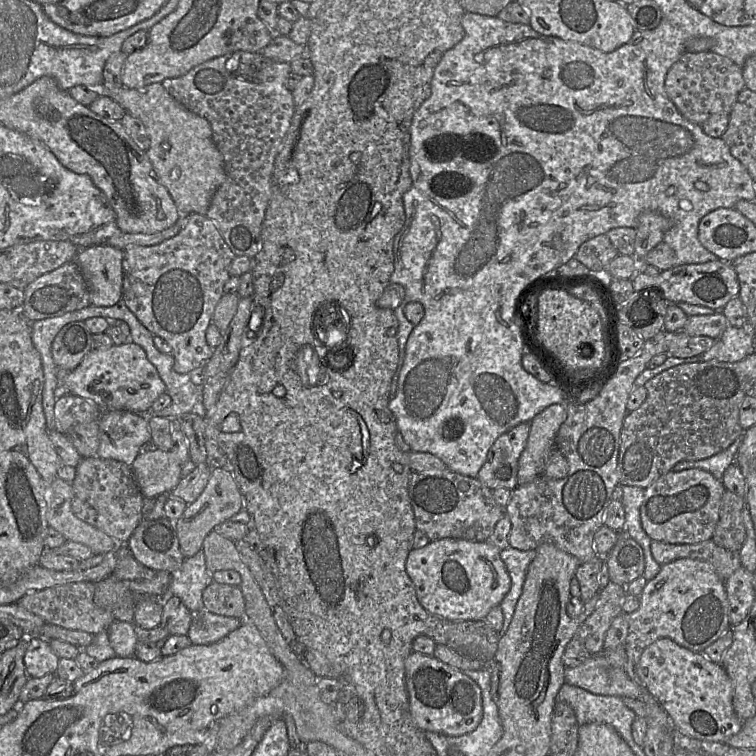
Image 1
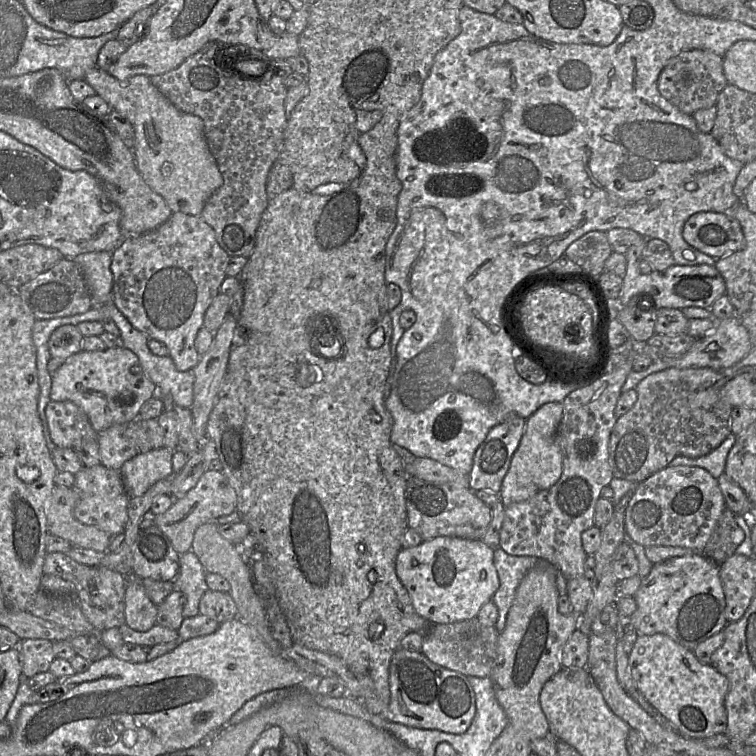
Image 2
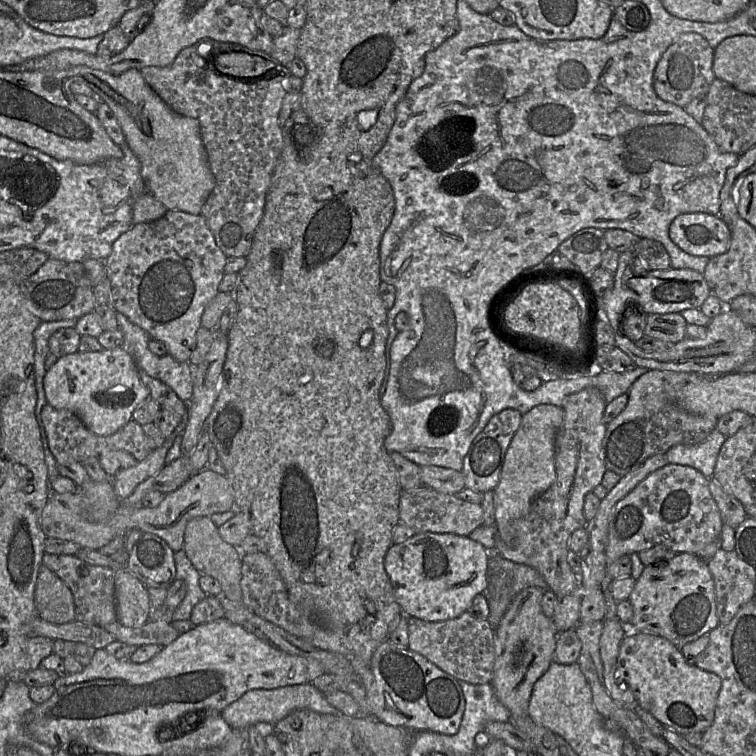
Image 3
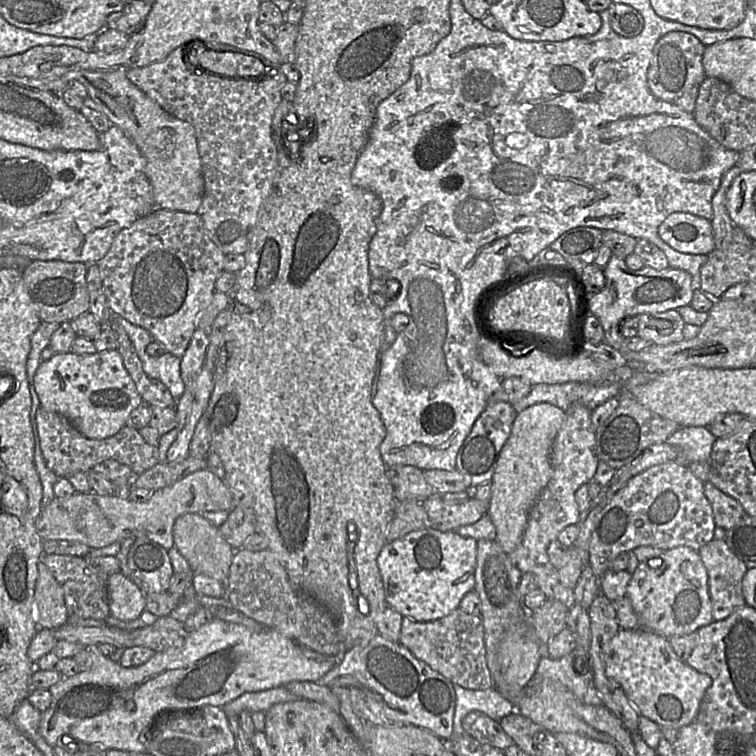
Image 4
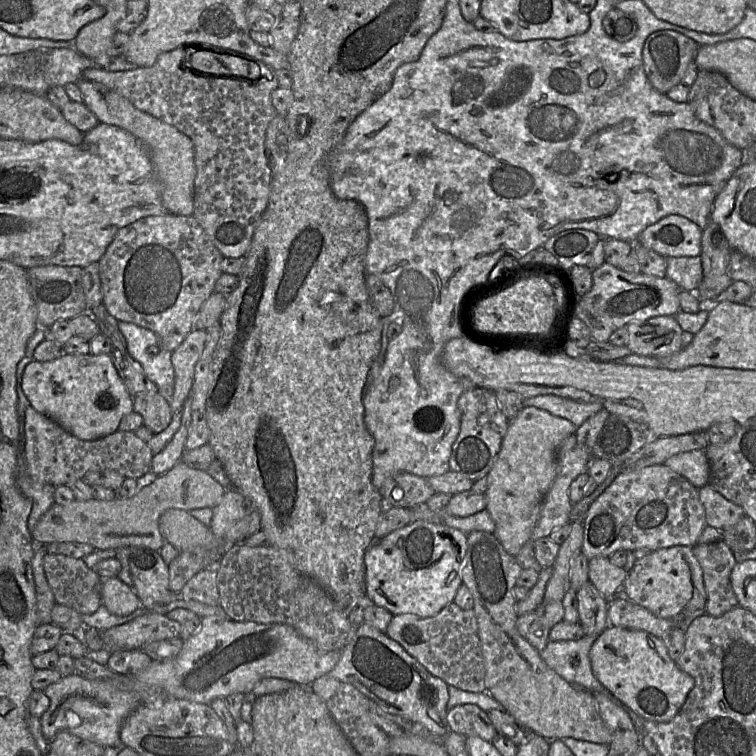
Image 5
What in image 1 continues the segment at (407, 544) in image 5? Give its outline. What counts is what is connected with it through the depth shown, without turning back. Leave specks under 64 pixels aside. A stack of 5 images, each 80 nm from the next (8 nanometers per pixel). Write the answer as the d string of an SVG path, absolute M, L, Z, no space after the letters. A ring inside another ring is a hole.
M453 538L430 541L426 546L409 552L406 572L414 585L418 601L429 613L449 621L484 620L493 607L500 606L511 587L511 578L501 559L500 551L487 541Z

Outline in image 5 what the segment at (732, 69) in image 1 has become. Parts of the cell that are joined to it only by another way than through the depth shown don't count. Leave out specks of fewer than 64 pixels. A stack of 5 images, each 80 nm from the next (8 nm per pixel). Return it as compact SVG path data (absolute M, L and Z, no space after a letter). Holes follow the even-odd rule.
M673 30L650 34L643 46L642 60L651 85L667 94L682 81L699 48L696 41Z

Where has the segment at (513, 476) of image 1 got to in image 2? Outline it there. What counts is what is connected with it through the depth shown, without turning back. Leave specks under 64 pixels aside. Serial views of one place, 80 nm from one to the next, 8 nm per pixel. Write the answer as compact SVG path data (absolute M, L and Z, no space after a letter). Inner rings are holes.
M509 416L494 426L479 445L468 473L469 487L499 492L513 454L524 434L526 419Z

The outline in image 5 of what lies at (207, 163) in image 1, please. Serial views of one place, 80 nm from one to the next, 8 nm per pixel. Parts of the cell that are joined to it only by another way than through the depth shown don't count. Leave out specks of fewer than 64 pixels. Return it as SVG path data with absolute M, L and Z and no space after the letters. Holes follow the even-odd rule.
M81 78L77 82L85 106L99 122L129 131L149 153L155 176L161 186L162 204L171 214L189 216L194 211L196 167L192 140L176 127L137 109L128 99L106 86Z

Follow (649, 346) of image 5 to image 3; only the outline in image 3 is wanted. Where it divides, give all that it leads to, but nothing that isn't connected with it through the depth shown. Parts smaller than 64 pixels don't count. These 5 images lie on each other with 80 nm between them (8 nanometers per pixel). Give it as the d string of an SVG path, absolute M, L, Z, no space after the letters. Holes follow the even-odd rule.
M680 313L647 314L644 335L675 344L686 338L686 326Z

